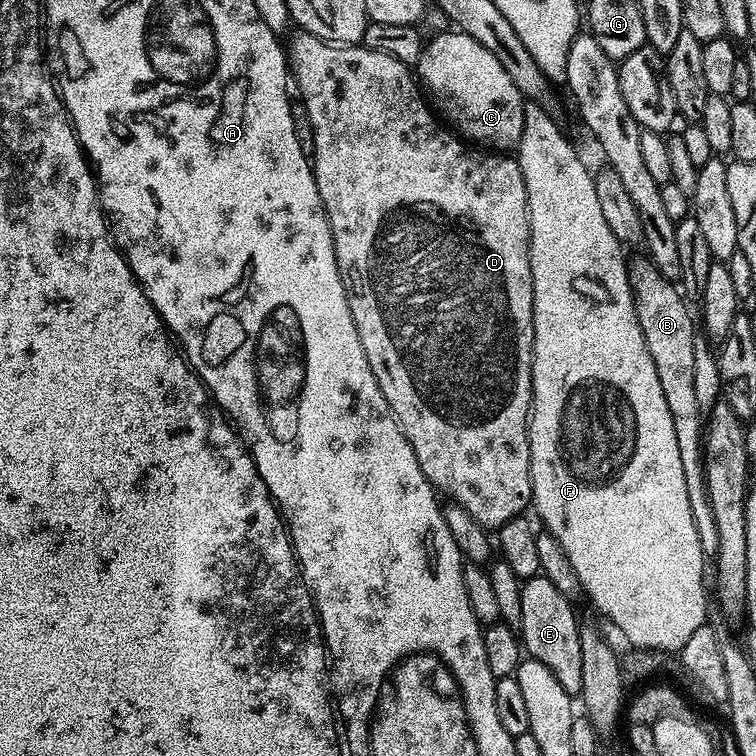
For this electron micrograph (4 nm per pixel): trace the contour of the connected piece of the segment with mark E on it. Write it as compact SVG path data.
M543 574L532 576L530 579L523 581L520 585L522 590L522 618L518 625L519 635L522 637L522 648L531 659L542 662L554 673L554 678L558 678L558 683L562 685L562 690L569 694L579 694L582 690L582 642L580 641L580 624L576 620L576 612L572 609L573 601L564 596L546 578Z

